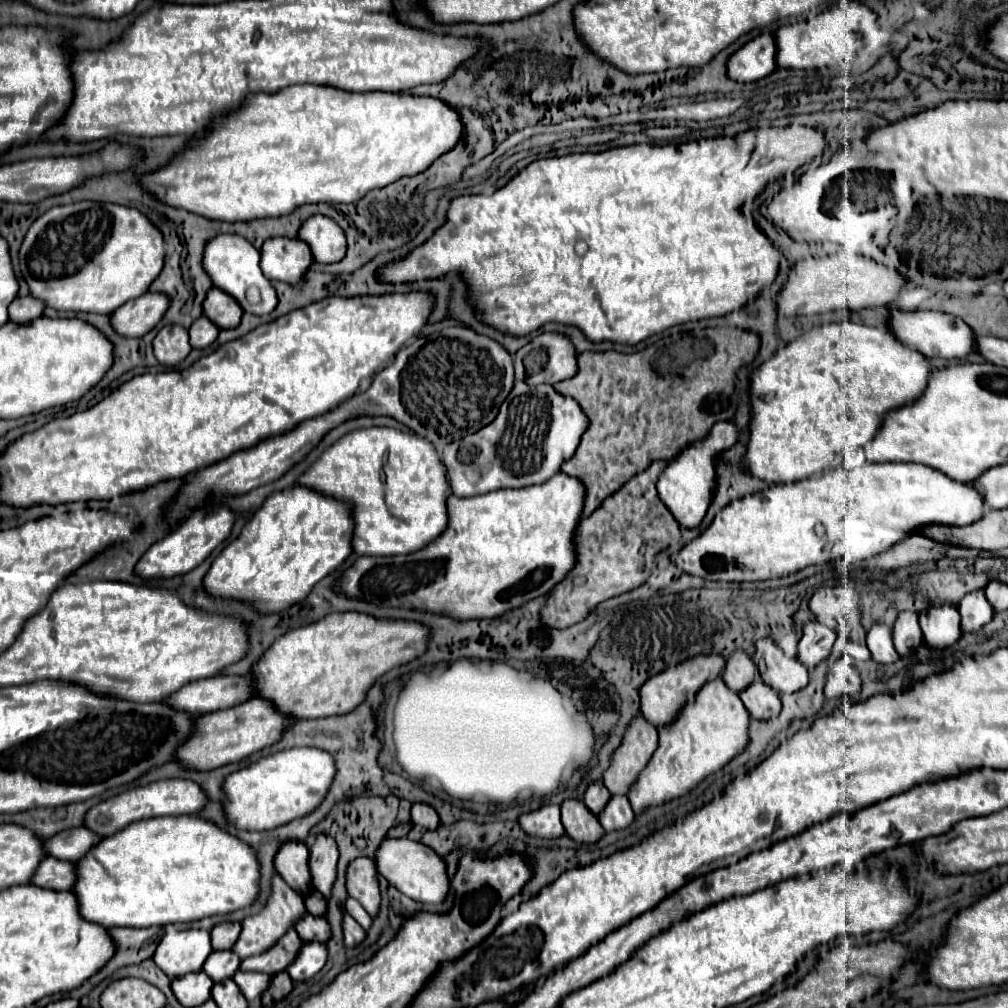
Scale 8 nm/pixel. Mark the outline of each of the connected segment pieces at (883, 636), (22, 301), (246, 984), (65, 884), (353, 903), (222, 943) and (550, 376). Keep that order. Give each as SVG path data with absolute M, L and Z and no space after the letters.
M880 621L874 623L872 629L868 631L868 649L872 653L872 659L882 665L888 665L900 659L892 643L892 629Z
M20 297L12 301L12 305L8 307L8 319L12 323L28 323L32 319L38 319L42 311L44 311L44 305L34 297Z
M236 971L236 975L232 979L236 981L236 985L240 987L242 995L248 1001L258 999L270 985L270 975L256 973L256 971Z
M44 857L40 861L40 869L36 869L36 875L32 875L32 885L52 891L70 891L76 881L74 875L74 863L70 861L58 861L54 857Z
M348 897L346 901L344 901L344 909L364 927L364 929L368 929L370 925L372 925L372 917L364 911L364 907L356 901L356 899L352 899L352 897Z
M224 921L224 923L214 925L210 931L212 949L216 949L216 951L232 949L238 935L240 935L240 923L238 921Z
M542 333L542 335L534 337L528 345L524 345L522 349L516 351L516 355L514 355L514 369L516 369L514 377L516 377L516 381L526 377L522 359L532 349L544 349L548 361L538 375L532 375L526 379L528 385L540 385L540 383L554 385L558 381L570 379L576 373L576 351L572 347L572 343L560 333Z

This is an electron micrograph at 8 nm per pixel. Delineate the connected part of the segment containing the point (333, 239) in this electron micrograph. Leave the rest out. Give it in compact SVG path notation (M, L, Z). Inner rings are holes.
M308 217L298 237L308 243L316 263L336 263L344 259L346 241L344 231L330 217Z

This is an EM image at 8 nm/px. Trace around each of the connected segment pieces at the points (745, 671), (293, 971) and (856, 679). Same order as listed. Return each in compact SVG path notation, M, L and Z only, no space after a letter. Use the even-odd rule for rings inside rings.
M736 651L732 653L732 657L726 659L722 679L732 691L740 693L744 687L748 687L754 681L754 677L756 677L756 667L754 661L748 657L748 653Z
M308 941L302 943L300 953L296 955L296 963L288 965L288 975L292 977L294 983L306 981L314 977L326 963L326 945L318 941Z
M844 654L829 669L824 695L827 699L838 699L844 695L853 696L860 693L862 680L853 665L853 658Z

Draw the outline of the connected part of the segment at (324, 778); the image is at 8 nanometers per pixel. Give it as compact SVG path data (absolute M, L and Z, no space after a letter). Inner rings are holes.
M294 747L260 757L256 763L224 777L222 791L226 823L242 831L268 831L304 817L326 797L334 773L334 761L322 749Z

